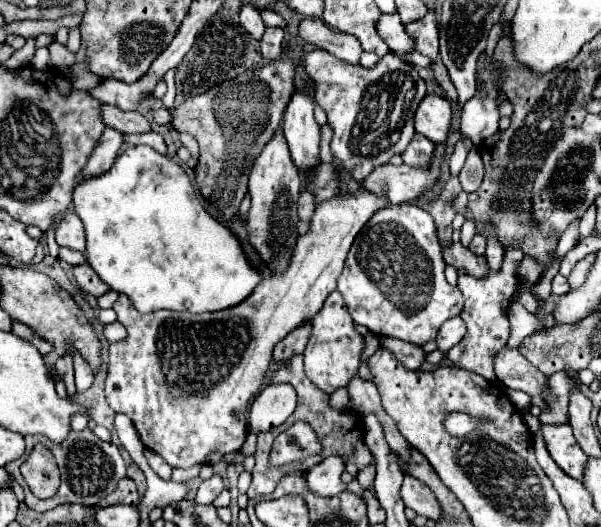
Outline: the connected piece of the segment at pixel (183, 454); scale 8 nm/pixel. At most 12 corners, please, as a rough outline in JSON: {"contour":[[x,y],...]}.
{"contour":[[386,202],[318,204],[288,270],[198,316],[114,304],[108,406],[172,468],[236,452],[274,344]]}

